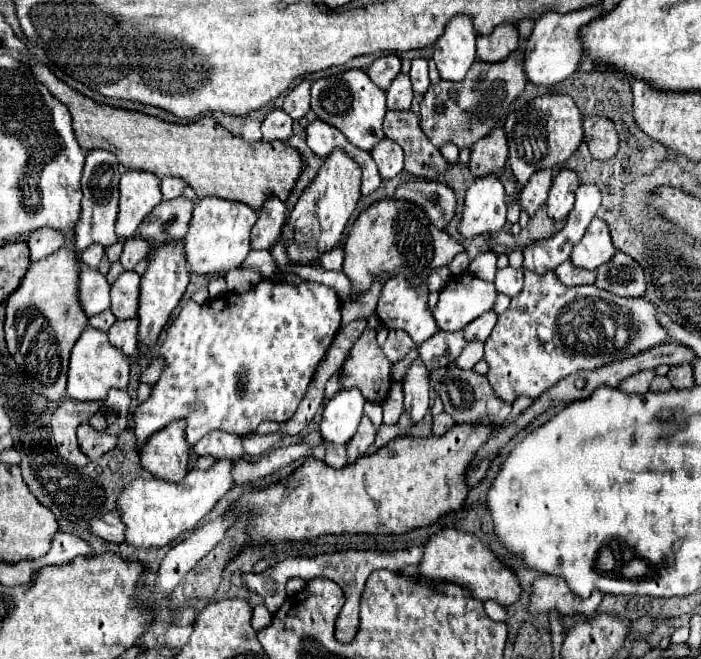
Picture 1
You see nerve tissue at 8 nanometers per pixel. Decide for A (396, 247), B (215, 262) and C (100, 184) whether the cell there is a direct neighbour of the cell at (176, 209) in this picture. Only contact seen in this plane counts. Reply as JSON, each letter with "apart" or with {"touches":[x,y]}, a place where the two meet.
{"A":"apart","B":{"touches":[190,220]},"C":"apart"}

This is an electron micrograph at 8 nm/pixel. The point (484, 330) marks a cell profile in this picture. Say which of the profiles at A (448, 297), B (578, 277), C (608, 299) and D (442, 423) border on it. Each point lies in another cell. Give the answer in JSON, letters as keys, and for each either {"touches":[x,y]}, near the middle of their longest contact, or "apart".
{"A":{"touches":[476,318]},"B":"apart","C":{"touches":[493,328]},"D":"apart"}

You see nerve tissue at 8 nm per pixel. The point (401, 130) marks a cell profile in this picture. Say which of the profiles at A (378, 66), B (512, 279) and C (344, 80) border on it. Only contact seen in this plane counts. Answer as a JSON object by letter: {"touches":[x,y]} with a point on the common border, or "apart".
{"A":"apart","B":"apart","C":{"touches":[382,124]}}

